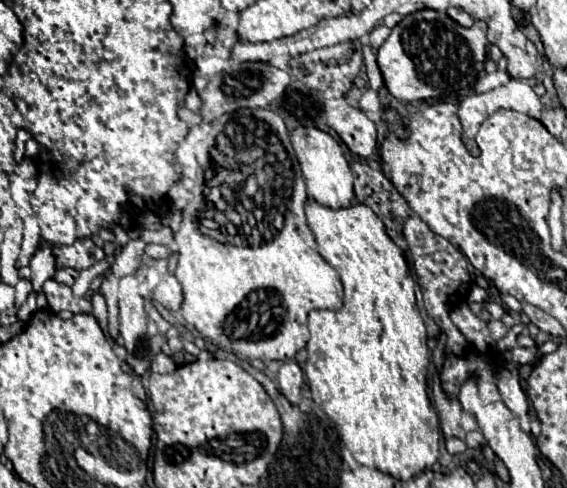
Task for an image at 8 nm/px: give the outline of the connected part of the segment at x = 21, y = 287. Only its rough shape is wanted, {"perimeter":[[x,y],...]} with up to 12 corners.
{"perimeter":[[28,280],[16,284],[16,306],[22,306],[32,284]]}

